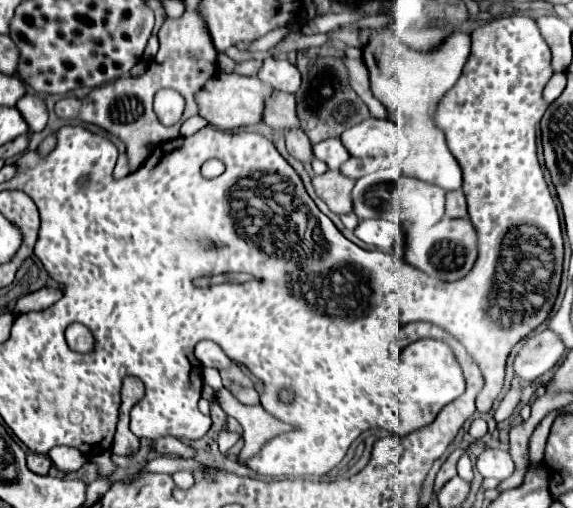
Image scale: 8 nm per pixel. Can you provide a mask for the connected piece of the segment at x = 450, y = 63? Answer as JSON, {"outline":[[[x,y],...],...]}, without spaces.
{"outline":[[[389,27],[375,29],[373,39],[363,47],[363,61],[369,71],[369,85],[375,99],[379,99],[389,119],[395,115],[405,115],[405,133],[411,141],[409,157],[405,159],[403,173],[427,183],[433,183],[445,191],[461,189],[461,167],[447,149],[445,135],[435,127],[433,115],[445,93],[457,83],[461,69],[469,55],[469,33],[453,31],[445,41],[433,51],[415,51],[407,45],[393,43],[393,33]]]}

